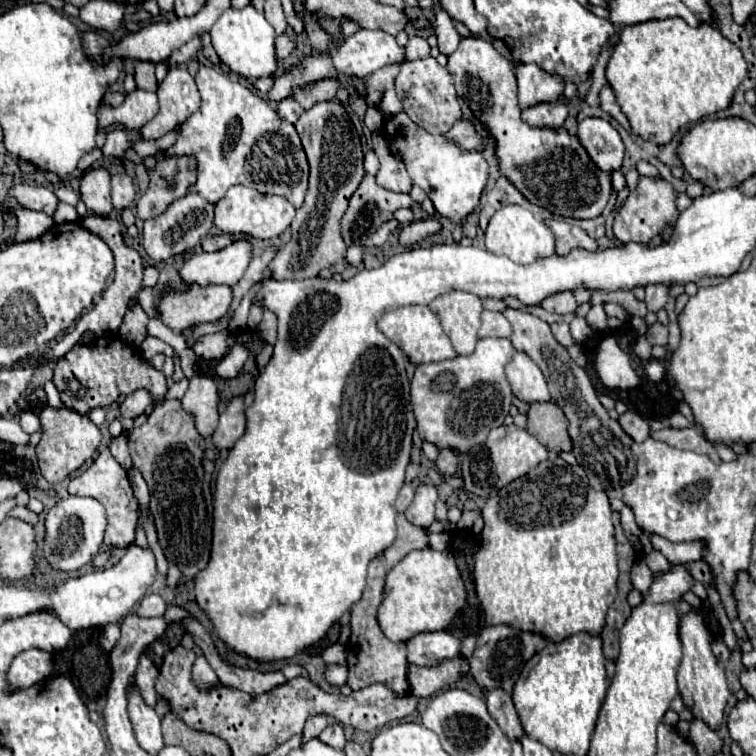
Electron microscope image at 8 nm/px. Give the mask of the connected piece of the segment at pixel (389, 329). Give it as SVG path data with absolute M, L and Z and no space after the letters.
M406 306L406 308L390 310L380 318L378 326L380 326L382 334L386 334L392 342L402 346L404 354L414 364L428 364L428 362L442 362L442 360L456 358L450 338L444 334L440 320L436 318L436 314L432 314L432 310L428 306Z

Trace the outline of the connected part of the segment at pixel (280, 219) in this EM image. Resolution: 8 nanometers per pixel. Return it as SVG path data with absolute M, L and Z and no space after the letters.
M232 186L226 196L216 202L216 216L214 216L214 224L216 228L220 228L224 234L246 234L258 240L270 240L280 236L290 222L294 220L294 212L296 208L278 194L260 194L258 190L252 190L248 186Z

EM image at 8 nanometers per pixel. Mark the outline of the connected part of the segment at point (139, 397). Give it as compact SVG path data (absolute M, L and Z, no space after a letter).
M136 390L130 396L126 396L126 400L120 404L120 416L122 418L136 418L136 416L144 414L146 408L150 408L152 404L154 404L154 400L146 390Z

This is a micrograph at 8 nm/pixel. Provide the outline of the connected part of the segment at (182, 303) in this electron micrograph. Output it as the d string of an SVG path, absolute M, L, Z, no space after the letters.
M188 286L184 292L168 292L158 302L160 320L174 332L184 332L202 322L220 320L230 306L228 286Z

